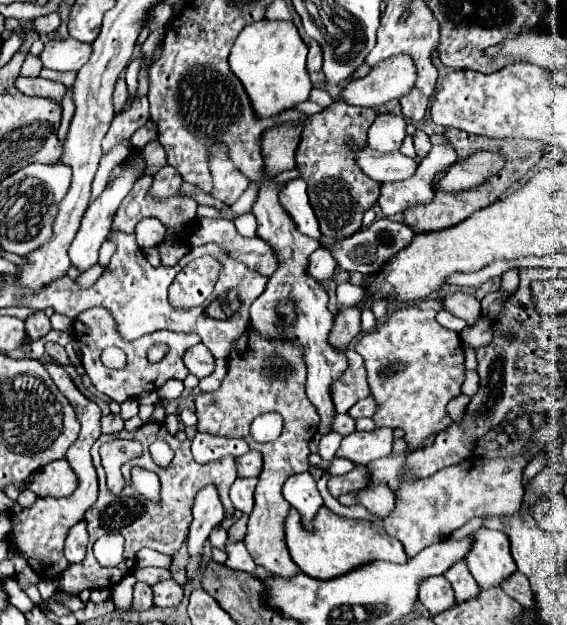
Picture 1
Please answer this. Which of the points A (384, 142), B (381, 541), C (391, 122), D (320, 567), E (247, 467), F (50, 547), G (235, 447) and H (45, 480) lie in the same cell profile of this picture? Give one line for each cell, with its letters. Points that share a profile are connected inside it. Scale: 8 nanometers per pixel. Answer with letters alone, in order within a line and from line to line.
A C
B D
E
F
G
H

